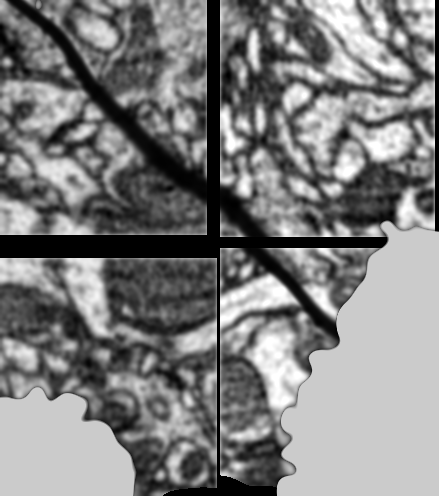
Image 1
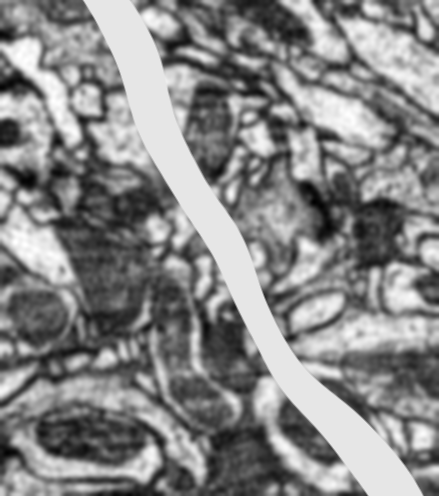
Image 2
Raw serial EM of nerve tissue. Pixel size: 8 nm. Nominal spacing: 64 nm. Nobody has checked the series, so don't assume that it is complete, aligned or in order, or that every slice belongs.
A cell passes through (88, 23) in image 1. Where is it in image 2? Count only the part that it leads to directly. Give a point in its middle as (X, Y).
(152, 19)

